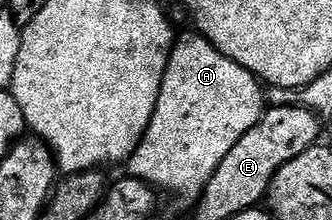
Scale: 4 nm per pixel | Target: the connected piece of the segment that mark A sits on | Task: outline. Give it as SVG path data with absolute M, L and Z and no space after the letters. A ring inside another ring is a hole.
M180 34L175 40L175 48L171 51L169 65L161 81L161 93L157 97L149 129L125 167L126 170L131 170L128 171L130 178L145 181L150 187L160 192L168 191L179 199L195 201L203 194L213 173L217 173L217 165L225 161L229 149L233 149L233 145L237 145L237 141L241 141L241 137L245 137L245 133L249 133L249 129L253 129L253 125L257 125L257 121L263 116L265 87L253 73L249 73L249 69L225 57L225 53L218 51L202 35L190 34Z

